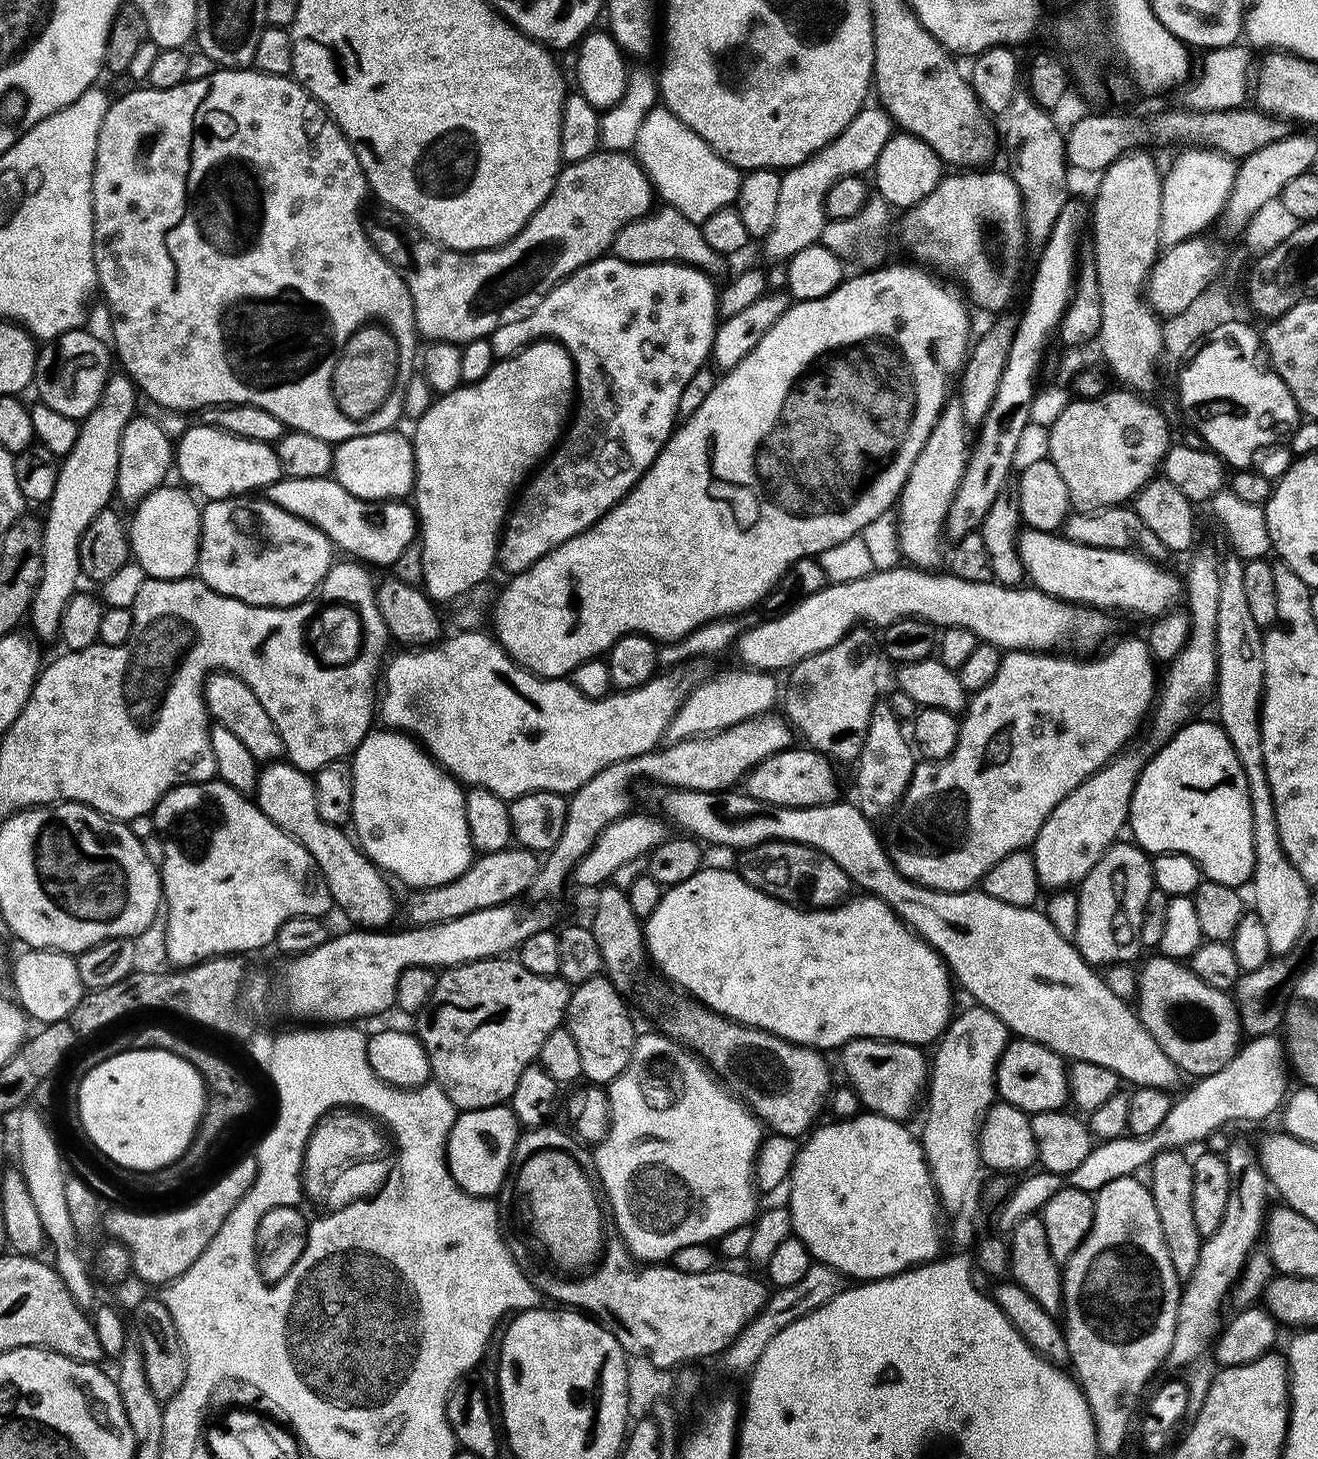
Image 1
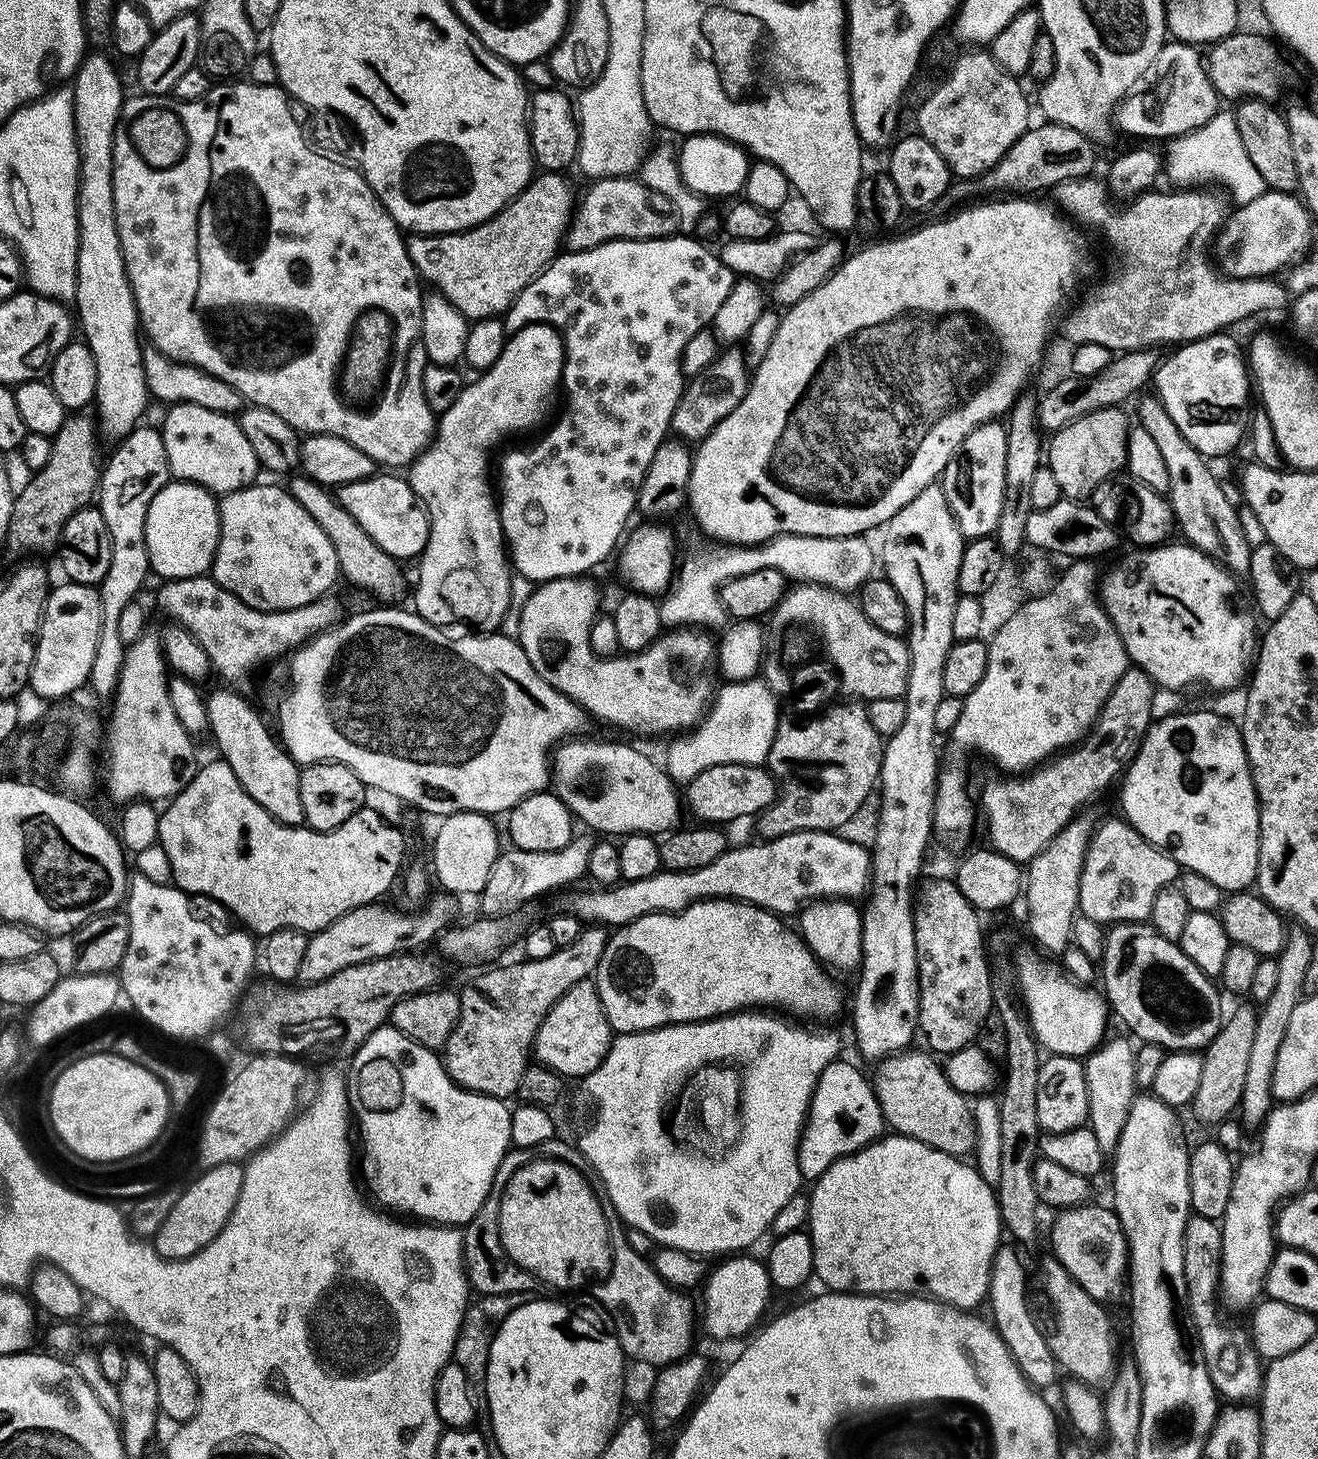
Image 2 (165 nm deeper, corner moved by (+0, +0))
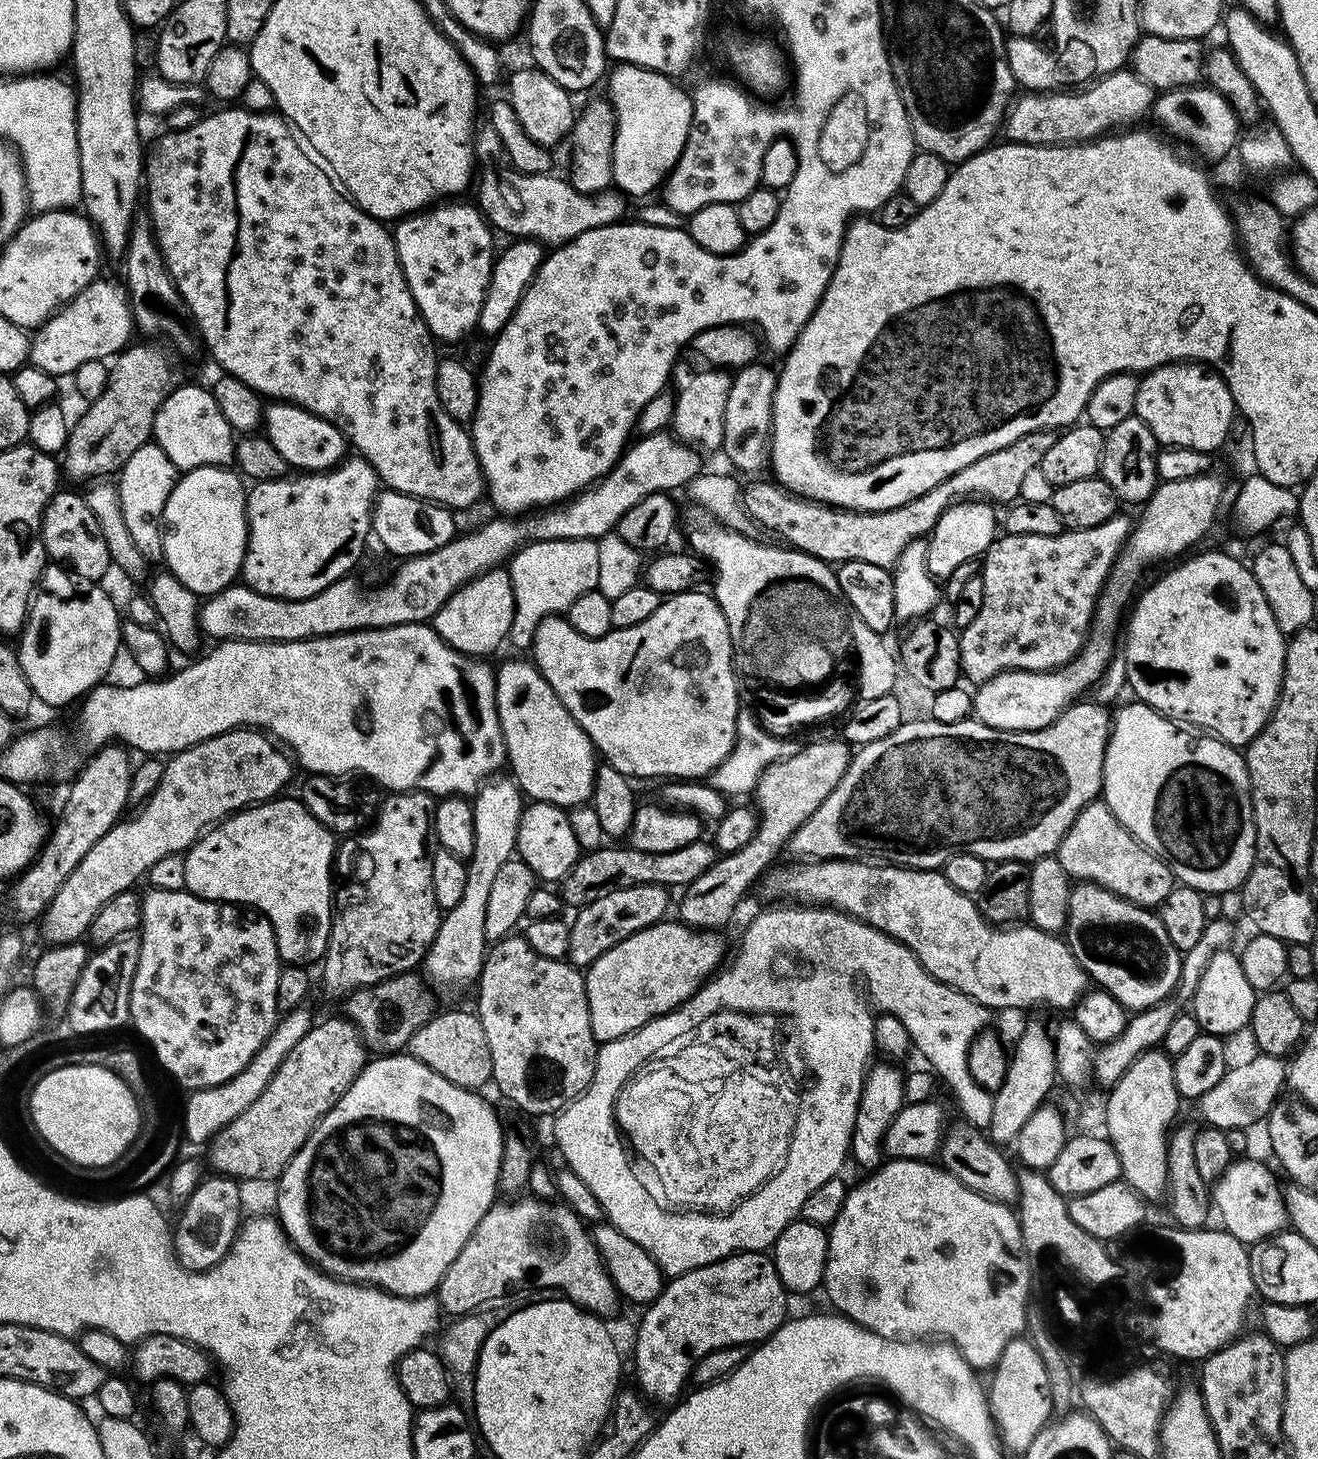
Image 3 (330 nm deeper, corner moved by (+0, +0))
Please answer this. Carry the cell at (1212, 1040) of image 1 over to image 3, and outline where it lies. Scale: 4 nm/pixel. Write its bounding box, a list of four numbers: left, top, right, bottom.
[1066,882,1182,1010]

